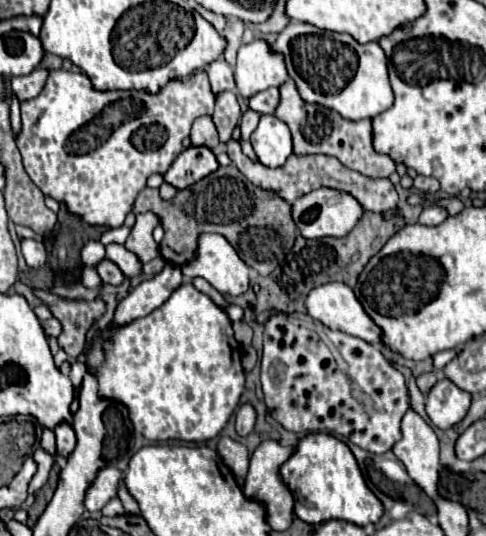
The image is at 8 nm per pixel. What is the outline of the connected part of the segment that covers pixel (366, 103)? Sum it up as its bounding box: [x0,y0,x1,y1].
[270,22,394,120]

